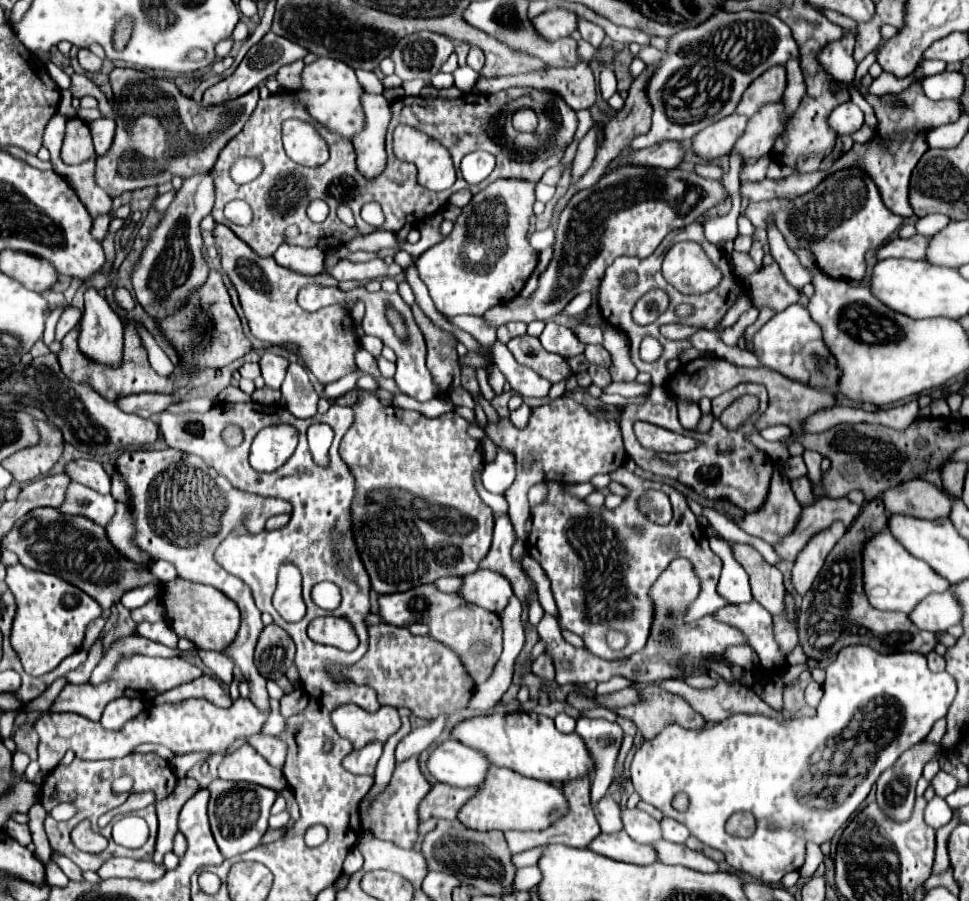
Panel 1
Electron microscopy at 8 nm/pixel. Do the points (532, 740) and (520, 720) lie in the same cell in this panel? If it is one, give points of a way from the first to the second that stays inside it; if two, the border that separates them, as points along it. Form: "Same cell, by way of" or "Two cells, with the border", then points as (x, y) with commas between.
Same cell, by way of (530, 740)

